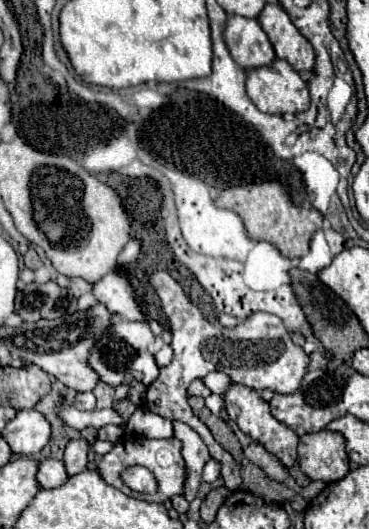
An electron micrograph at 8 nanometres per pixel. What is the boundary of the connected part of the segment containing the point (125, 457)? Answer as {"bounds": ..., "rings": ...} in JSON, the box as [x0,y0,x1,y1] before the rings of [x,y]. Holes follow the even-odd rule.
{"bounds":[98,435,188,503],"rings":[[[128,435],[128,437],[122,437],[110,453],[106,453],[100,463],[98,463],[98,471],[100,475],[104,477],[104,481],[116,489],[120,489],[122,493],[130,495],[130,497],[136,497],[136,499],[142,499],[142,501],[150,501],[150,503],[164,503],[168,499],[172,499],[174,495],[184,495],[184,481],[188,477],[188,469],[186,469],[186,463],[184,463],[184,457],[182,457],[182,443],[172,437],[172,439],[146,439],[146,437],[138,437],[138,435]],[[132,465],[142,465],[142,467],[148,467],[156,477],[158,477],[158,493],[156,495],[142,495],[142,493],[136,493],[132,489],[128,489],[122,481],[120,481],[120,471],[126,469],[126,467],[132,467]]]}

